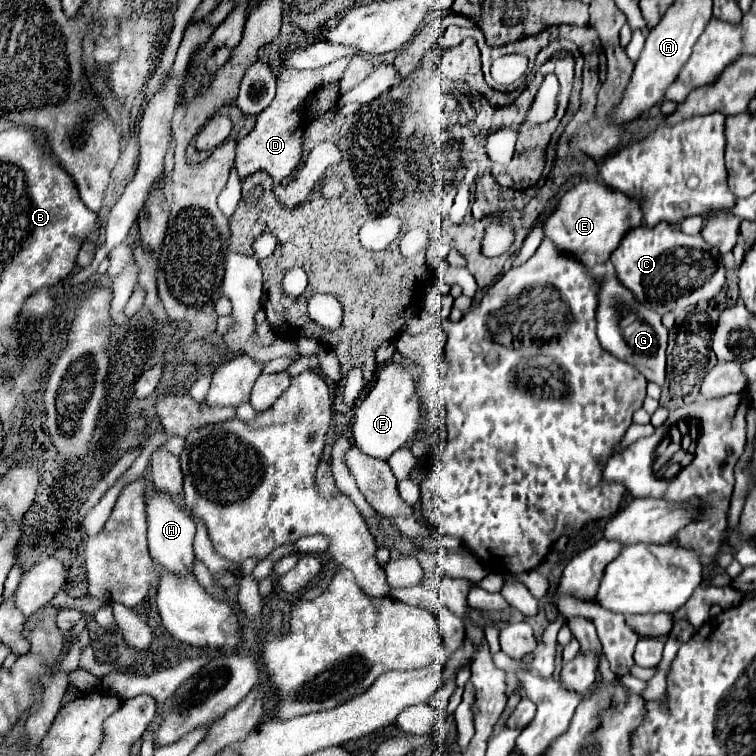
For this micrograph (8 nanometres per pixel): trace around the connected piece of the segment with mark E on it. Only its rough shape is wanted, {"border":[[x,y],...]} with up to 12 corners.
{"border":[[596,180],[544,218],[560,254],[592,272],[642,224],[640,204]]}

